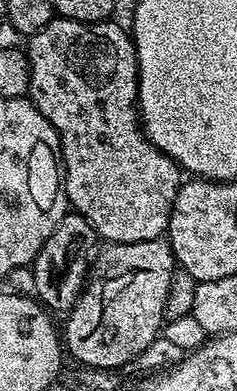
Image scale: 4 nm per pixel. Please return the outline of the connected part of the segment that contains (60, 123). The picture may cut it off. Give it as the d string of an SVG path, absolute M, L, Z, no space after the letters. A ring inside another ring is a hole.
M55 16L37 34L28 39L27 53L29 56L29 93L34 106L48 122L52 124L57 133L59 143L59 158L63 163L63 185L68 205L76 213L81 214L92 224L93 229L105 242L142 242L155 240L168 231L171 212L175 204L177 190L183 181L183 171L176 162L165 155L159 148L155 148L145 137L139 121L137 109L137 53L133 47L130 31L121 26L116 26L113 20L104 22L76 22L70 18Z

